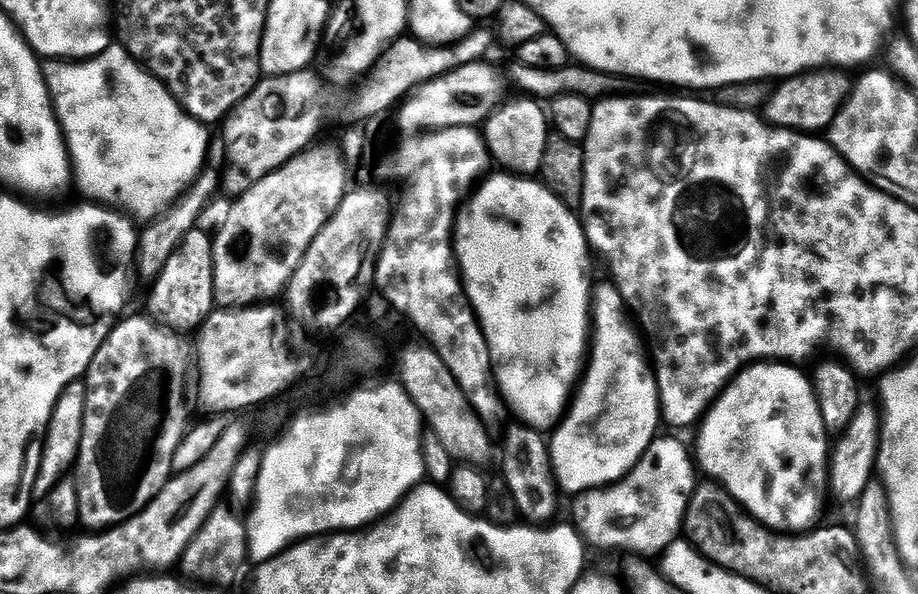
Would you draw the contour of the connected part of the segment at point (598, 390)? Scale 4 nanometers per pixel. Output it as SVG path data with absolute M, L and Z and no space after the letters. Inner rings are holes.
M600 368L600 372L590 372L592 384L596 384L596 388L579 385L574 403L550 436L552 471L561 493L583 494L619 484L639 466L648 453L648 447L657 439L656 431L662 428L660 388L652 388L652 384L632 384L632 388L624 388L624 384L619 381L616 388L608 388L608 368Z

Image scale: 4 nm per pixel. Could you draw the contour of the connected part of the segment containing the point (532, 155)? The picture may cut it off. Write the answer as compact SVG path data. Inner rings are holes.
M522 98L501 103L500 107L488 117L482 128L482 135L488 143L491 159L505 164L505 169L516 174L536 174L549 159L548 128L550 132L550 116L539 99Z

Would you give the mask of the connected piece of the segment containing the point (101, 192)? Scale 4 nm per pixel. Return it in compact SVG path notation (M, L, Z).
M116 42L101 56L91 60L65 62L52 58L43 65L44 78L54 97L56 119L64 129L64 142L68 146L75 183L80 183L81 190L88 195L85 197L108 206L121 206L140 216L159 217L184 196L180 188L188 192L184 184L191 189L197 182L192 177L192 172L198 176L200 174L196 168L204 172L206 164L200 161L200 156L208 160L210 152L204 149L205 132L196 128L196 122L192 124L195 119L191 116L184 120L184 116L176 112L176 107L181 105L180 101L172 104L174 100L164 96L164 89L168 85L160 88L163 80L159 84L152 84L152 80L148 80L151 72L144 76L148 71L145 67L141 72L136 72L136 68L128 64L130 53L124 56L126 52L123 43Z

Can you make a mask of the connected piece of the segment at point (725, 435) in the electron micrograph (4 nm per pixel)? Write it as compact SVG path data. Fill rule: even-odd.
M759 362L751 366L745 367L729 383L728 387L724 389L716 398L716 403L708 409L702 423L699 425L700 437L696 440L696 448L694 444L694 459L698 465L699 471L704 472L708 476L713 476L714 479L720 483L719 487L728 495L732 496L739 504L755 520L778 532L785 534L800 534L805 530L811 529L817 523L816 519L820 516L820 507L824 504L824 492L829 491L828 487L828 470L830 467L830 440L828 444L828 431L830 425L825 419L824 410L821 407L821 400L817 395L813 381L808 380L799 372L799 367L793 366L788 362Z

